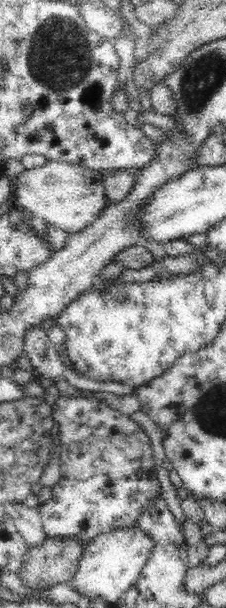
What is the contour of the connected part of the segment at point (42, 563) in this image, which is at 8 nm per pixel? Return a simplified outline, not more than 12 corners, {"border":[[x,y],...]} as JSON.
{"border":[[47,537],[24,555],[30,589],[70,582],[86,544]]}

